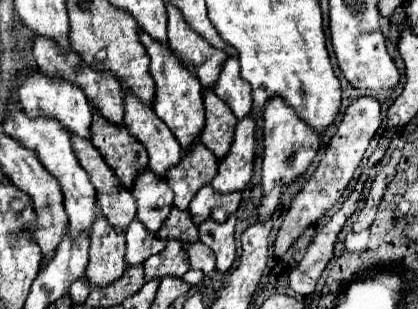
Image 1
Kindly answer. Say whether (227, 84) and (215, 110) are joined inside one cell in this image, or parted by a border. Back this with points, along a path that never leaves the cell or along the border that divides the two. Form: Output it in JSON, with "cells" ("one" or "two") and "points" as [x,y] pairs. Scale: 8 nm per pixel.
{"cells":"two","points":[[212,88],[214,93],[239,118]]}

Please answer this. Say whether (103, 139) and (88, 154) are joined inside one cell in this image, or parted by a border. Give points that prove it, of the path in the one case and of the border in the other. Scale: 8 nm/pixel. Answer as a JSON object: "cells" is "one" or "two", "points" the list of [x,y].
{"cells":"two","points":[[91,138],[92,145],[99,149],[99,152],[104,156],[108,165],[112,167],[122,185],[131,189]]}

